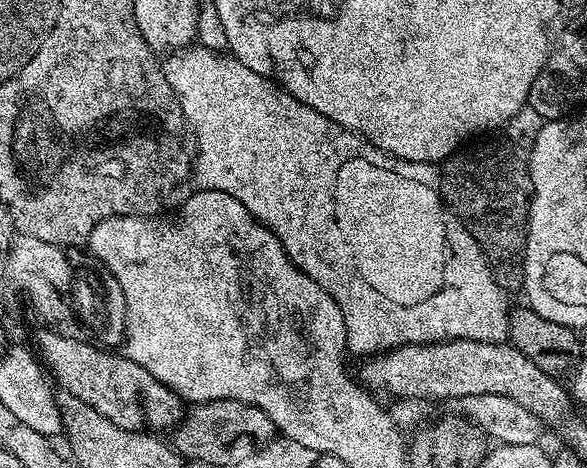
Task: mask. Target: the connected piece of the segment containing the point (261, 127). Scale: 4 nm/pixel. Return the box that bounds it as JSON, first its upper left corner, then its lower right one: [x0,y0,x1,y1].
[176,54,510,356]

